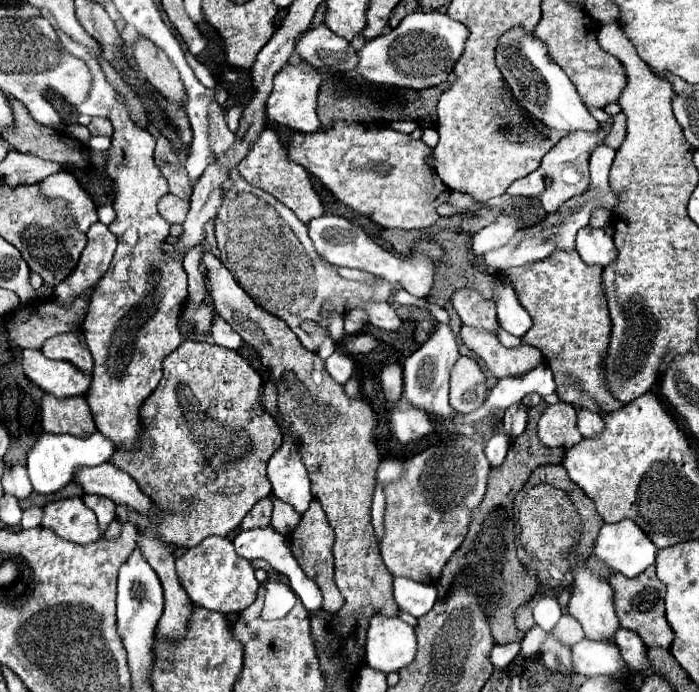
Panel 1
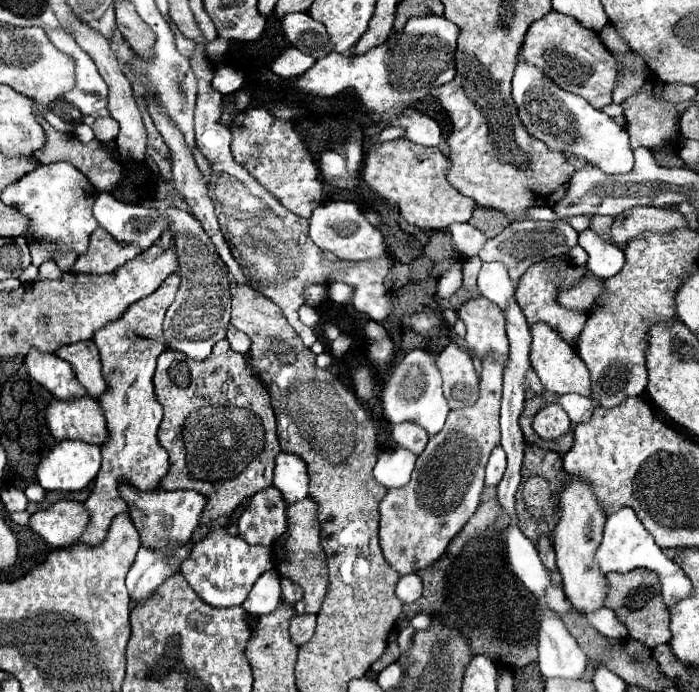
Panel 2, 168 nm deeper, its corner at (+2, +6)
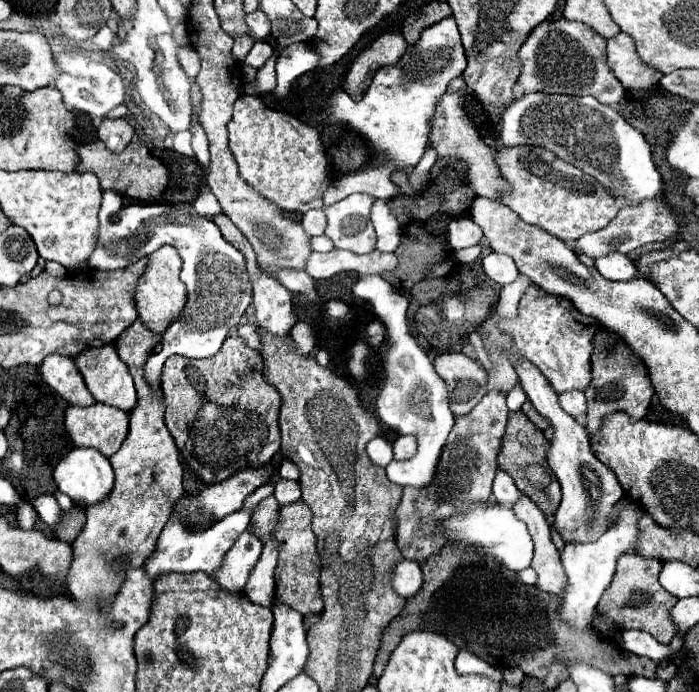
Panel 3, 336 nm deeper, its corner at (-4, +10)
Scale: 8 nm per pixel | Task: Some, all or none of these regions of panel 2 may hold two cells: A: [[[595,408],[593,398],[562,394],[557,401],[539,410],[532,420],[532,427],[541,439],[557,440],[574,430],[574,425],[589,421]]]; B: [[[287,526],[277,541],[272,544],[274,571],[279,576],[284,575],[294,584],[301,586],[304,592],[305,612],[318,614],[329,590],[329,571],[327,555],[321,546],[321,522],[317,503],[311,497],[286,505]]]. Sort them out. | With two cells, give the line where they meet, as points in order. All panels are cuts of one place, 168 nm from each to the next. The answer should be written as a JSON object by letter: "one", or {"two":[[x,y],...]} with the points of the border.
{"A":{"two":[[557,400],[557,403],[573,425]]},"B":"one"}

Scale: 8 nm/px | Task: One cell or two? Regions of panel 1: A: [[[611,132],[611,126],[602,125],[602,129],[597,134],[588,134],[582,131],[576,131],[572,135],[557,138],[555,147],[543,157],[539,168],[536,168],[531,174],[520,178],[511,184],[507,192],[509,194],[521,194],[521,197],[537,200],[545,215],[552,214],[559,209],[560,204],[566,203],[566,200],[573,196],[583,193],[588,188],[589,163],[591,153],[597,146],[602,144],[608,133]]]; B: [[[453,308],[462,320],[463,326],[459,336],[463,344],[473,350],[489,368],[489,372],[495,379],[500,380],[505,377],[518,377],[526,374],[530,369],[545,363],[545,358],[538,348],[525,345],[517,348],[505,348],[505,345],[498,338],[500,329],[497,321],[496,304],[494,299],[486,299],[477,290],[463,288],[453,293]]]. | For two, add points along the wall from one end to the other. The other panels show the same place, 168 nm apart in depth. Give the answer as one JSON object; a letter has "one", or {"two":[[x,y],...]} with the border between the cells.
{"A":"one","B":{"two":[[463,325],[466,324],[477,330],[485,330],[497,335]]}}

